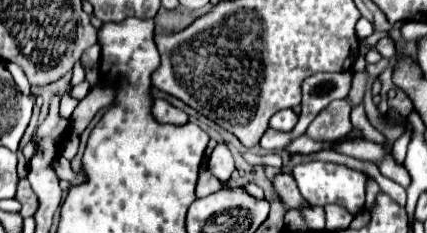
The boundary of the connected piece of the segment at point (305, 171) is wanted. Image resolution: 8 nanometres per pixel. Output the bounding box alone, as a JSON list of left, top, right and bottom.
[293,161,373,215]

